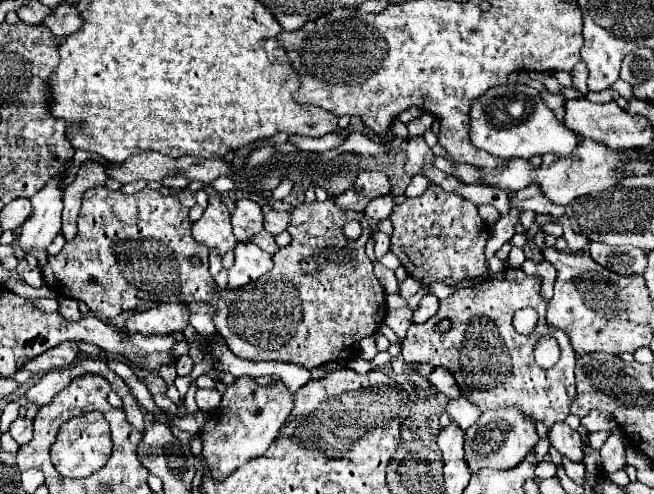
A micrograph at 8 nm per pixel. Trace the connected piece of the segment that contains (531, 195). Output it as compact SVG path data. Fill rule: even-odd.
M530 185L518 193L514 193L514 197L510 197L510 209L530 209L534 213L550 213L554 217L560 217L565 214L565 207L550 203L542 191L538 189L538 185Z

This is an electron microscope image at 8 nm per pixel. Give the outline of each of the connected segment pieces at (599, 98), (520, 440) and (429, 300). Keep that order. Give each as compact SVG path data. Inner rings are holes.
M606 89L606 91L590 91L586 95L588 101L594 101L594 103L608 103L608 101L614 101L618 99L618 93L614 89Z
M508 407L494 409L494 411L490 409L484 411L478 417L478 421L464 433L464 457L472 473L484 467L512 469L514 465L522 463L522 459L526 457L526 453L530 453L530 449L534 449L538 439L540 437L536 435L536 427L526 415L522 415L522 411L508 409Z
M426 295L426 297L422 297L418 309L414 311L412 321L414 323L426 323L434 313L438 313L438 297L436 295Z

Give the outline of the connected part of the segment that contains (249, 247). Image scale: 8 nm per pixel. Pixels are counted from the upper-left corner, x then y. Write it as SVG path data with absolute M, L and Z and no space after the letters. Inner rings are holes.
M238 243L234 249L234 265L228 269L228 291L240 289L272 269L272 257L254 243Z

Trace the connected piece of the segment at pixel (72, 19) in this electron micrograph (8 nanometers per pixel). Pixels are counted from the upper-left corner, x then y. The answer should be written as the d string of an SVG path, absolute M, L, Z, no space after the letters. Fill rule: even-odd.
M62 3L52 9L52 15L48 15L46 23L42 23L42 25L48 27L54 37L66 37L66 35L74 33L78 29L78 25L82 25L82 19L74 5Z

